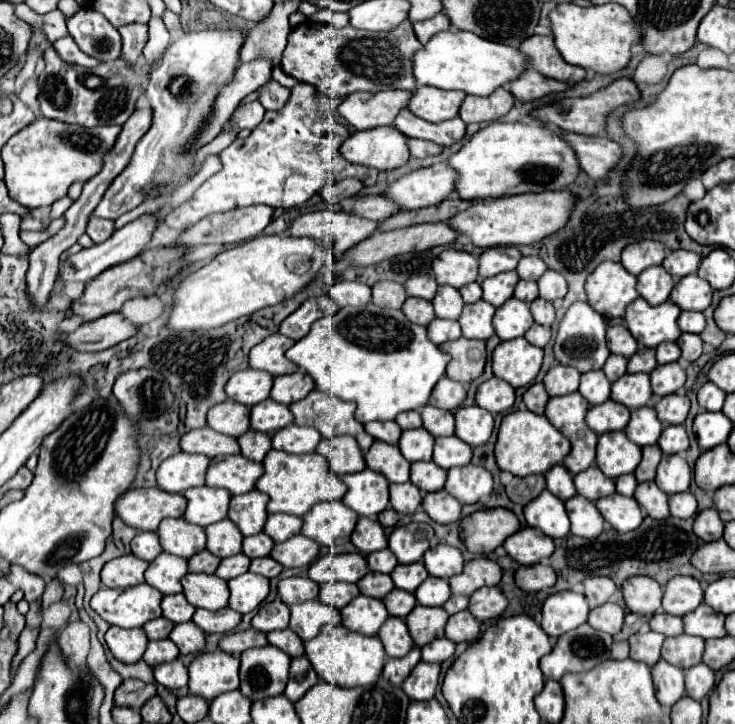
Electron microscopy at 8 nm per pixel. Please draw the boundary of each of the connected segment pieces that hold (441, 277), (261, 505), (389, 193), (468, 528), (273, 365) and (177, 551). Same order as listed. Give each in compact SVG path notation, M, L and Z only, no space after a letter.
M446 249L434 259L432 271L438 285L452 285L460 289L478 279L478 259L466 251Z
M252 489L244 495L232 497L228 517L238 525L244 537L256 535L264 529L264 523L268 519L266 505L268 505L268 497L262 491Z
M446 163L416 169L388 185L384 195L400 209L422 209L438 205L454 193L456 173Z
M482 509L462 519L460 537L468 551L492 553L506 541L506 537L516 533L518 527L518 517L510 509Z
M274 333L270 337L266 337L262 343L258 343L252 351L250 351L250 367L252 369L260 369L266 371L274 377L278 375L288 375L298 371L298 365L294 365L290 359L286 359L286 351L294 345L296 341L288 339L282 333Z
M164 519L158 527L160 545L166 553L190 559L192 555L206 549L206 531L198 525L180 519Z

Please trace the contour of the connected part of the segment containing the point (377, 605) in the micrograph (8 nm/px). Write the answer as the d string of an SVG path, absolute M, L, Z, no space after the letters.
M358 595L342 611L342 625L362 635L376 635L388 619L388 611L380 599Z

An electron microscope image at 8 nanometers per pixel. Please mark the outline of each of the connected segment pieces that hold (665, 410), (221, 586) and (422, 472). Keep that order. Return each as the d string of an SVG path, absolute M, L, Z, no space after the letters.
M672 393L662 397L654 409L664 425L682 425L690 411L690 399L684 393Z
M188 573L182 579L184 595L188 603L194 607L202 607L208 611L218 611L228 605L228 583L218 575L208 573Z
M434 461L414 462L410 467L410 481L414 485L418 485L418 489L422 489L424 493L438 491L444 487L446 471L438 465L434 465Z

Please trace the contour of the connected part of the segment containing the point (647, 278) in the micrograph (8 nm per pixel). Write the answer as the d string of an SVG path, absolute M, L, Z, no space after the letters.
M662 265L644 269L638 275L636 289L638 289L640 297L644 297L650 305L664 303L672 291L672 287L674 287L674 279L670 273L666 273L666 269L662 269Z

